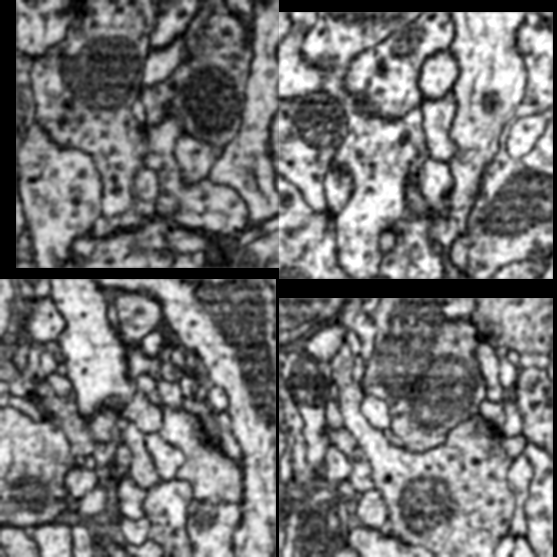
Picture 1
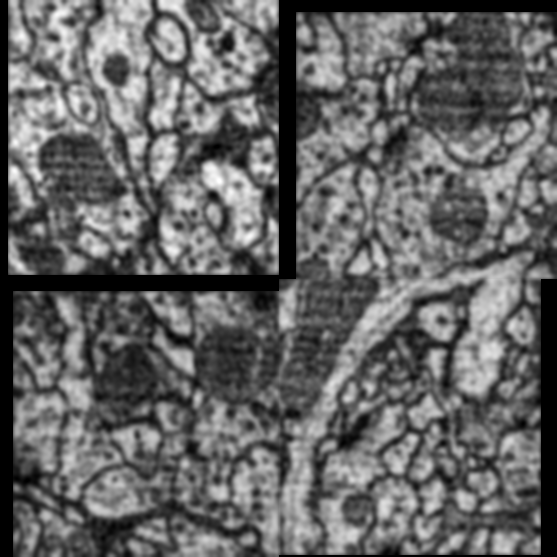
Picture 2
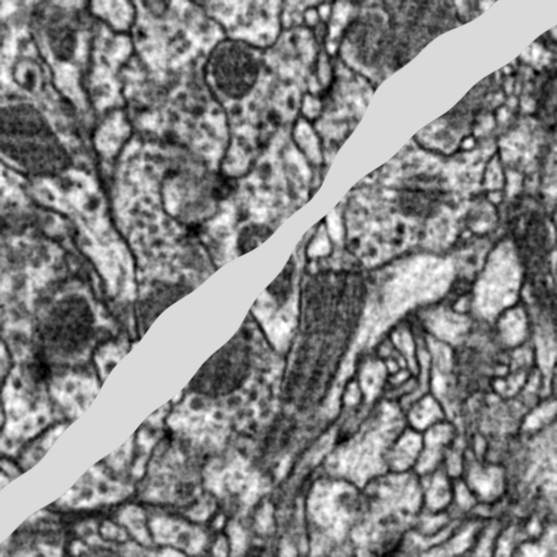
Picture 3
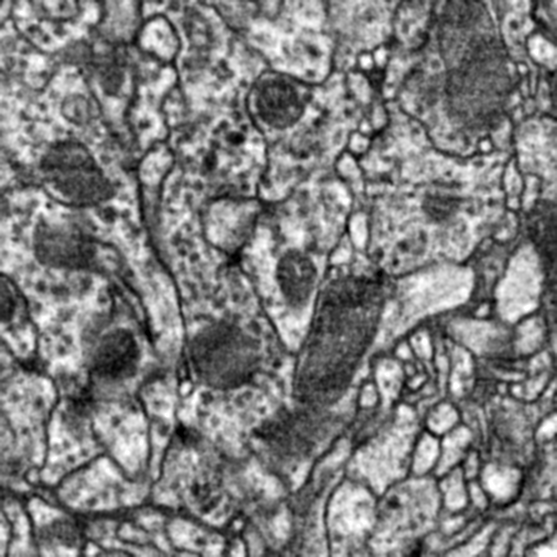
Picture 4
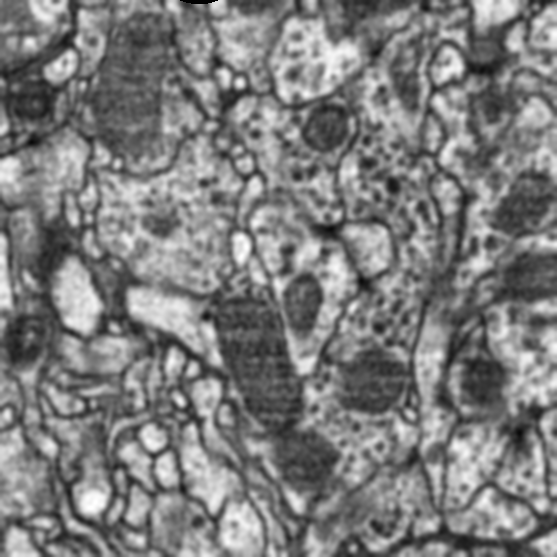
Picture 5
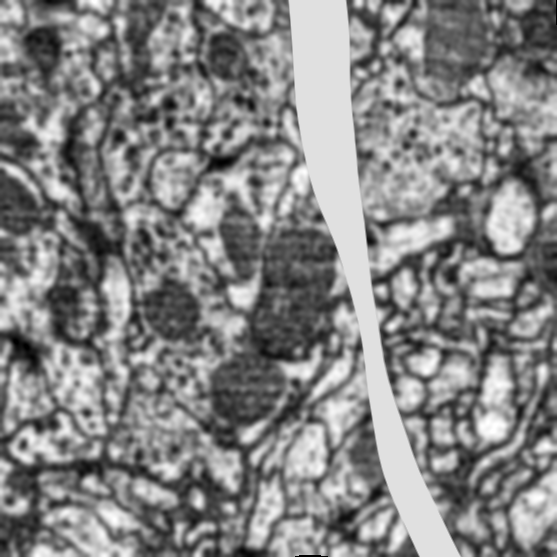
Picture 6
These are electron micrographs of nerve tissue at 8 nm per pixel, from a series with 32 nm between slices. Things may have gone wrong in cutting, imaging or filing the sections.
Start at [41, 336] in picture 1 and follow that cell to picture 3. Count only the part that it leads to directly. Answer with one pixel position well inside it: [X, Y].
[513, 330]

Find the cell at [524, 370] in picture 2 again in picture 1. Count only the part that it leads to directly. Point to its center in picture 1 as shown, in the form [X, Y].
[47, 366]

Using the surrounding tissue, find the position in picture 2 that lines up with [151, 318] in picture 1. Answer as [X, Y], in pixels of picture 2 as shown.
[420, 316]

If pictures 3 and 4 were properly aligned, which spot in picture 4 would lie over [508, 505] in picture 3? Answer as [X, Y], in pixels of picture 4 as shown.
[521, 506]

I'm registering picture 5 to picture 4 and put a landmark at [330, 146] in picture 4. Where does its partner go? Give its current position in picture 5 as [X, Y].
[272, 168]

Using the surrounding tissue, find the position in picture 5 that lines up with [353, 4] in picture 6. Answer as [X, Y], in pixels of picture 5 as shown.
[245, 85]

